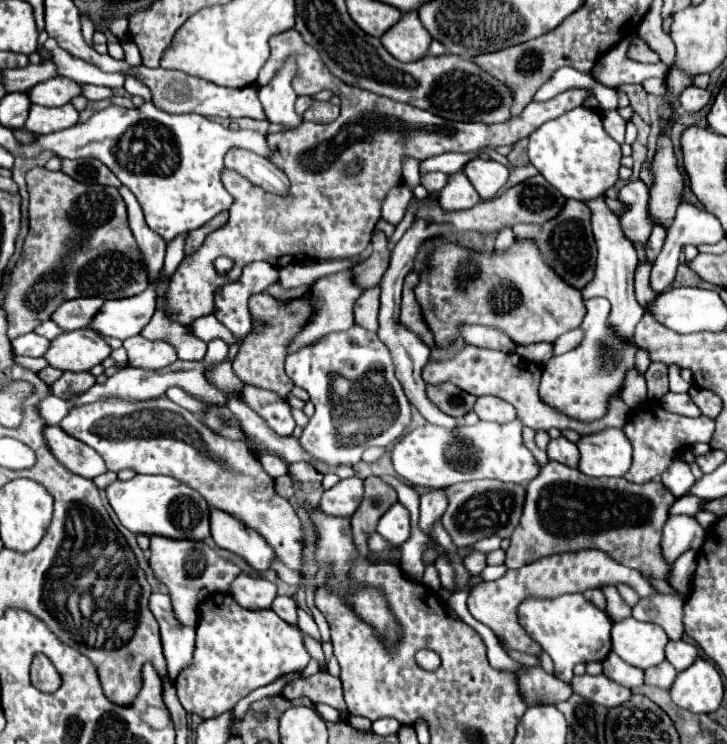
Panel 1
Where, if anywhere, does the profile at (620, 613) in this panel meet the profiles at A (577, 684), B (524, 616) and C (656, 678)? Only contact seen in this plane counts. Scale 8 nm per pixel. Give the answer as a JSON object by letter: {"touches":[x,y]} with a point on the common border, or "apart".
{"A":"apart","B":{"touches":[609,617]},"C":"apart"}

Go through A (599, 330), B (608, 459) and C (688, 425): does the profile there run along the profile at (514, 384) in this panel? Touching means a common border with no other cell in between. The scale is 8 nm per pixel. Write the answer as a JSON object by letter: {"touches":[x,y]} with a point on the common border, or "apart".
{"A":{"touches":[562,410]},"B":{"touches":[602,430]},"C":{"touches":[628,419]}}

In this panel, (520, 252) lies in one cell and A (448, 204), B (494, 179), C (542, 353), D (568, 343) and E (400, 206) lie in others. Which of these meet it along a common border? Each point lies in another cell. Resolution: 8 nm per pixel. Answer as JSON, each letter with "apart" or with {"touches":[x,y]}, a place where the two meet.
{"A":"apart","B":"apart","C":{"touches":[536,342]},"D":{"touches":[566,332]},"E":"apart"}

